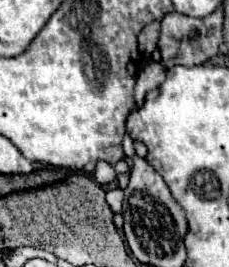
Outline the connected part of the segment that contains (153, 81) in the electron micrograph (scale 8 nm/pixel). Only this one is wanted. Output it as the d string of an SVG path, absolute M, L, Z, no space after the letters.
M149 59L149 61L139 69L137 85L135 85L135 101L137 101L137 105L143 103L143 97L147 95L147 91L157 89L157 87L163 83L163 77L165 77L165 67L163 67L159 61Z

